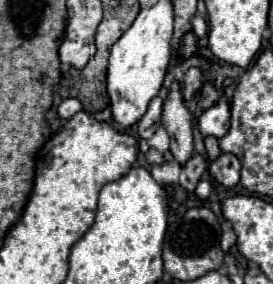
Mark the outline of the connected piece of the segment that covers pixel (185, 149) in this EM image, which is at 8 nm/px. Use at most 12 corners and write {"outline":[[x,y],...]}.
{"outline":[[179,82],[163,104],[171,154],[183,166],[193,154],[191,114]]}

